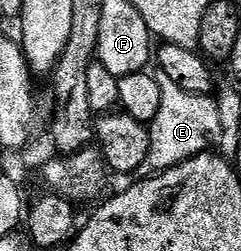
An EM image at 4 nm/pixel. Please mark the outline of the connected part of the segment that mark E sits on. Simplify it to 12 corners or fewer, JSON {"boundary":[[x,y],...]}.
{"boundary":[[154,76],[161,106],[148,126],[150,153],[136,172],[159,175],[214,150],[214,96]]}

